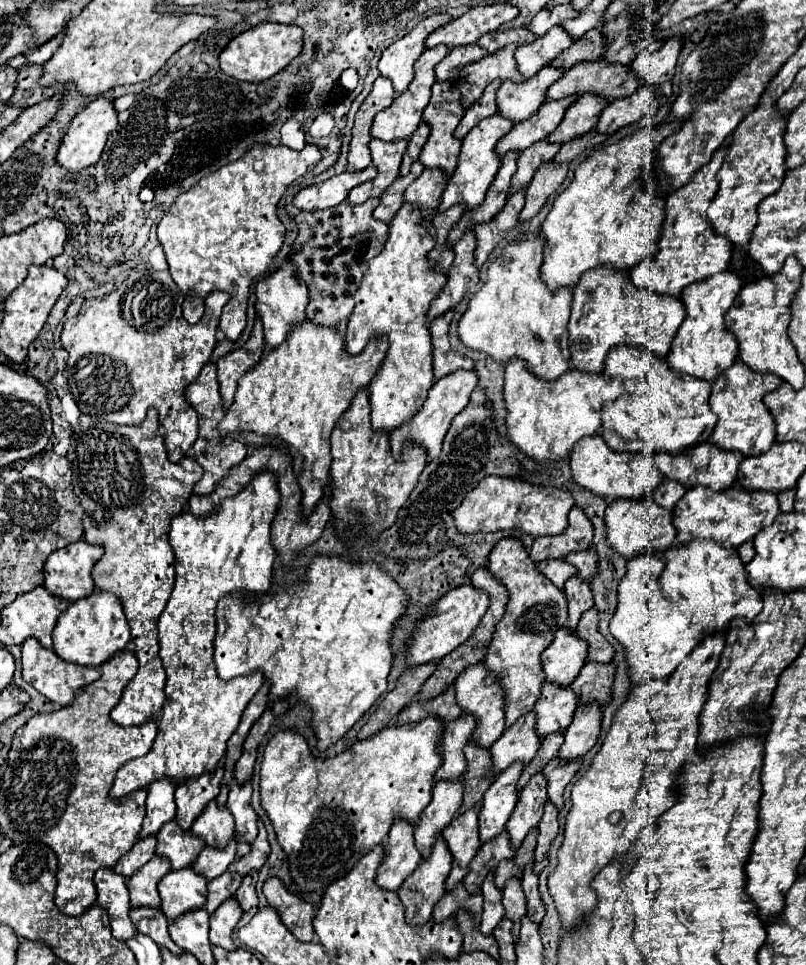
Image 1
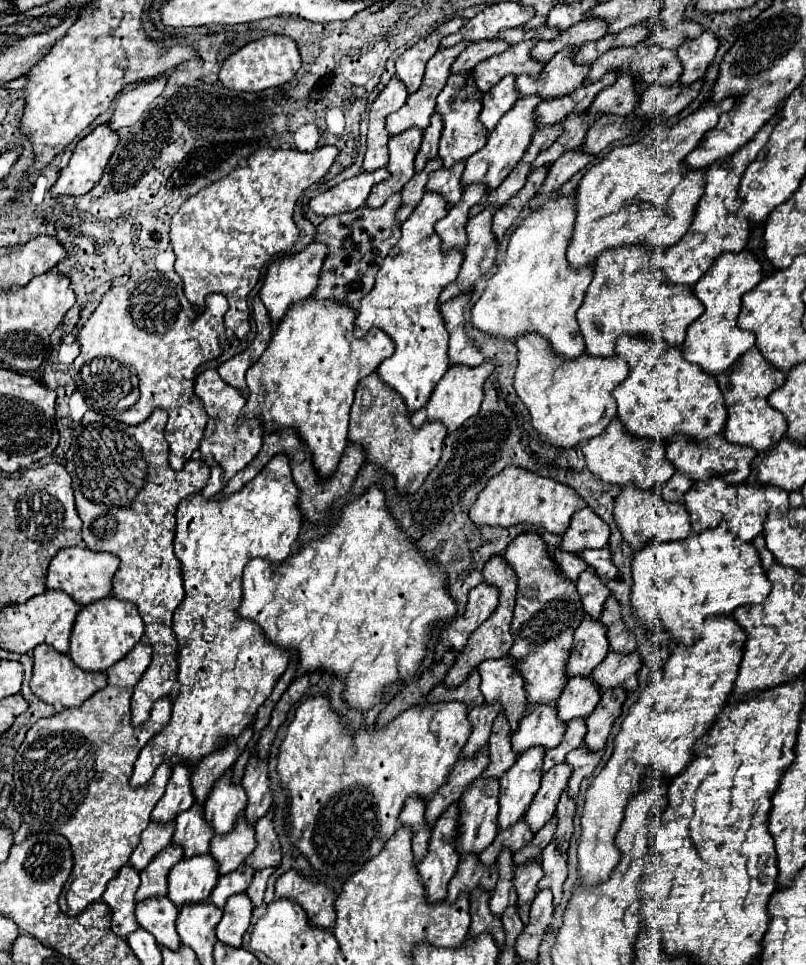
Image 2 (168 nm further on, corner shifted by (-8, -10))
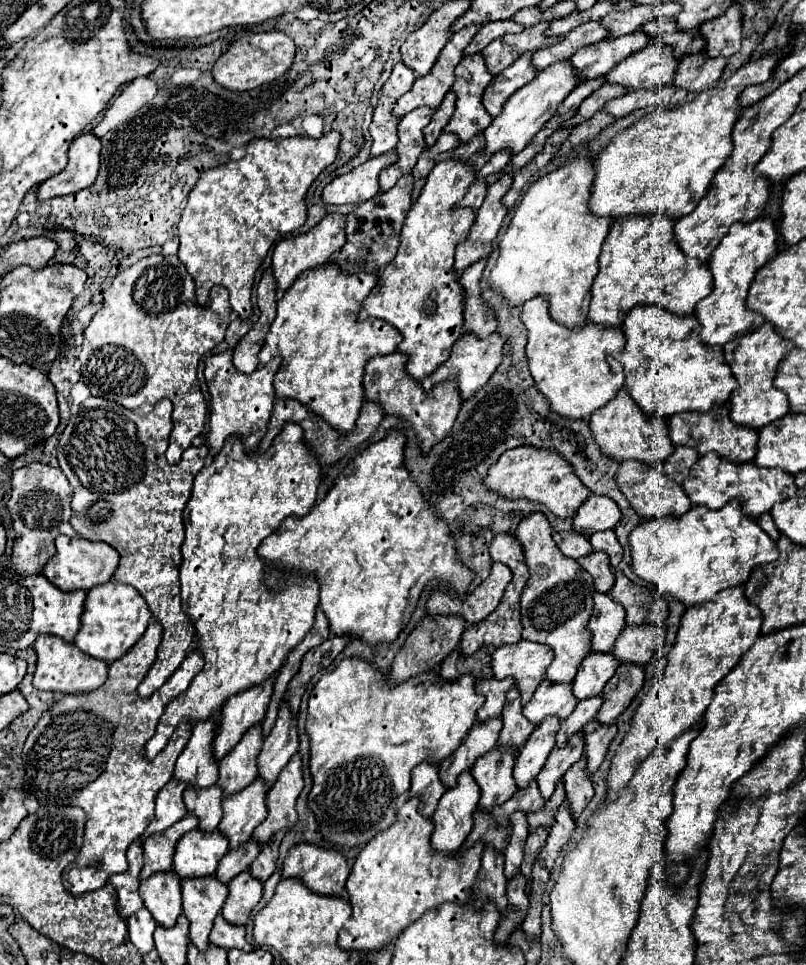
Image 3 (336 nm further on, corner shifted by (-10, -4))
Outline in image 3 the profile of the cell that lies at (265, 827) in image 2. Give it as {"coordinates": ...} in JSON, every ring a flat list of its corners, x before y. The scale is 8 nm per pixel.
{"coordinates":[[294,753,288,765,280,771,278,781,268,793,268,817,264,823,260,823,254,829,254,839,258,843,268,843,276,831,280,829,290,829,296,823,296,799,304,787,304,777,302,777,302,757,300,753]]}

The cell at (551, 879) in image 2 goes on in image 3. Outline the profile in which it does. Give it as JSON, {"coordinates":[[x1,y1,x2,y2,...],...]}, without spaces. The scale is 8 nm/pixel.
{"coordinates":[[564,801,564,803,558,807,556,815,554,815,554,825,550,827,550,835,548,835,544,847,540,849,540,855,538,855,538,859,540,859,550,871,552,871,552,867,554,867,554,861,556,861,562,845,568,843,572,831,574,831,574,819,572,819,568,801]]}

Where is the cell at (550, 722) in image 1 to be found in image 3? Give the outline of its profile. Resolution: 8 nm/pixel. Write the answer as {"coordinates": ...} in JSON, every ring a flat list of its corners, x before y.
{"coordinates":[[588,653,578,667,578,675,574,679,574,695,578,699,600,695,604,685,616,673,620,661,612,659,612,653]]}

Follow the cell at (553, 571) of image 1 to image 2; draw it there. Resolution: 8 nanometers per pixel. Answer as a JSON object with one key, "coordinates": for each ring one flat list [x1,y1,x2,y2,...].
{"coordinates":[[556,549,552,557,554,557,554,561,558,563,560,571,562,571,570,581,576,581,578,575,580,575,582,571,586,571,586,567,588,567,588,565,582,561,580,555,574,555,574,553,562,553,560,549]]}

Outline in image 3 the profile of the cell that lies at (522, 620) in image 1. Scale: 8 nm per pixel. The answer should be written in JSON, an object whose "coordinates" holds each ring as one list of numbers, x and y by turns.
{"coordinates":[[530,513,524,517,516,529,516,539,522,543,526,553,526,565,530,569,530,579,522,591,520,613,524,633,528,641,546,643,554,649,554,661,546,669,546,679,552,683,572,683,582,659,590,653,592,633,588,631,588,619,592,615,592,595,596,593,594,581,584,571,578,561,568,559,556,547,552,539,552,529,544,513]]}

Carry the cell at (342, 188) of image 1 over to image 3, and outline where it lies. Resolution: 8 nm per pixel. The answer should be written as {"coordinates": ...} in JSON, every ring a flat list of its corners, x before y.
{"coordinates":[[396,151,370,157,366,163,358,165,346,175,336,177,330,185,326,185,322,191,324,203,344,205,344,203,362,203,372,199,380,191,378,173,396,161,398,161]]}

